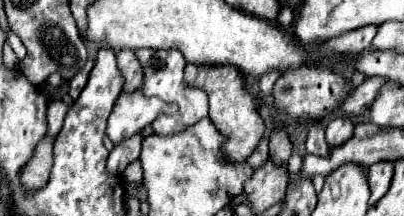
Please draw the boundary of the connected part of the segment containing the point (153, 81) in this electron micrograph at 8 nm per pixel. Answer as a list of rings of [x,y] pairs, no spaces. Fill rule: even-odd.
[[[141,48],[135,52],[137,58],[141,60],[143,64],[143,74],[145,74],[145,80],[143,80],[143,86],[141,86],[141,92],[145,96],[157,96],[161,100],[165,100],[167,104],[177,104],[177,110],[179,110],[179,116],[159,116],[155,122],[153,122],[153,131],[158,135],[170,135],[175,132],[181,132],[183,128],[199,122],[201,118],[207,116],[207,94],[195,86],[189,86],[185,84],[183,80],[183,70],[185,70],[185,58],[179,50],[175,48],[169,48],[169,50],[151,50],[151,48]]]

